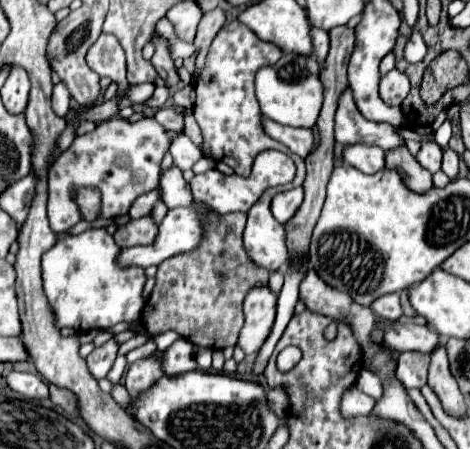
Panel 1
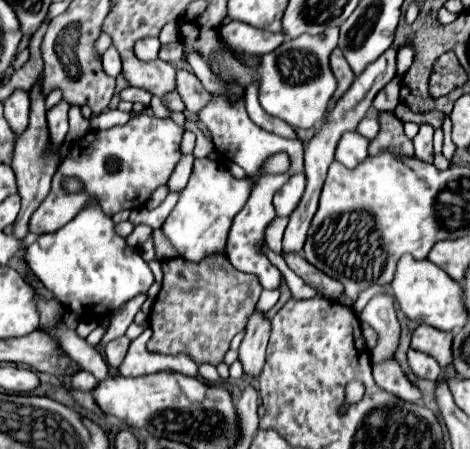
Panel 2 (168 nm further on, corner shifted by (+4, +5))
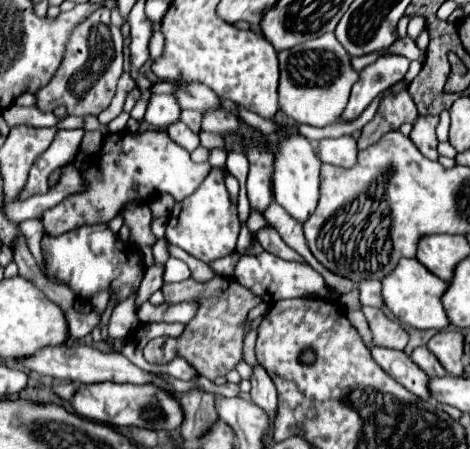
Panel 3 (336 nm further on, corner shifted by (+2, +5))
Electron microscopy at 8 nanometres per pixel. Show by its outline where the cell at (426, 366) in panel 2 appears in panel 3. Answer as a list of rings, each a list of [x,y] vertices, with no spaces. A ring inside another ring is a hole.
[[[426,346],[416,348],[410,358],[412,358],[430,378],[434,378],[434,376],[444,376],[444,374],[446,374],[446,370],[444,370],[442,364],[438,362],[438,358],[436,358]]]

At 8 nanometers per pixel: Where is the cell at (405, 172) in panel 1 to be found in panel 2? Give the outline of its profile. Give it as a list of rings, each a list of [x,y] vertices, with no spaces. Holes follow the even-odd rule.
[[[380,112],[378,122],[380,122],[380,132],[368,146],[370,156],[376,156],[376,154],[388,152],[388,150],[400,152],[400,154],[410,154],[410,156],[414,154],[412,140],[408,140],[404,136],[402,120],[398,120],[394,112]]]

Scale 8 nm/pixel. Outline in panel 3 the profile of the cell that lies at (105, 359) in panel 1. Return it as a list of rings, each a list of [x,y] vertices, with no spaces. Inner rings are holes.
[[[150,266],[146,268],[146,274],[144,274],[144,280],[136,292],[136,308],[140,308],[156,290],[162,288],[162,272],[164,272],[164,266]]]

